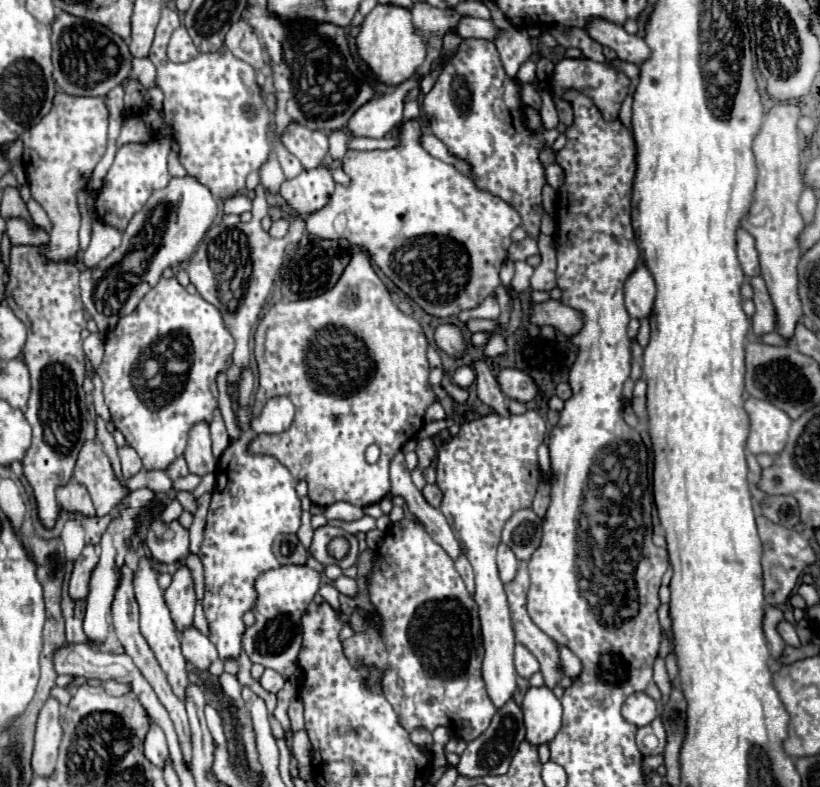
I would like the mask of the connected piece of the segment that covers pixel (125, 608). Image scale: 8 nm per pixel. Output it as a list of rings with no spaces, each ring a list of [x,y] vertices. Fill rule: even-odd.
[[[124,568],[124,580],[120,580],[120,588],[116,592],[116,604],[112,604],[112,626],[114,626],[114,632],[116,632],[116,638],[120,640],[120,644],[124,646],[126,654],[132,656],[134,664],[138,666],[138,670],[142,672],[142,676],[150,682],[150,686],[154,688],[154,692],[158,694],[160,702],[166,706],[172,722],[174,722],[174,728],[180,736],[180,744],[182,744],[182,752],[184,752],[184,760],[190,760],[192,758],[192,744],[190,744],[190,728],[188,728],[188,716],[186,716],[186,708],[184,708],[184,700],[178,698],[166,678],[166,672],[160,668],[154,652],[150,650],[148,642],[144,640],[144,636],[140,634],[138,630],[138,604],[136,604],[136,598],[134,598],[134,592],[132,592],[132,570],[130,568]]]

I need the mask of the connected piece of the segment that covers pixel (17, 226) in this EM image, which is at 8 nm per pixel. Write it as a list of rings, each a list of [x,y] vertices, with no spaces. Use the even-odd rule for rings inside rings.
[[[12,218],[6,222],[8,226],[8,238],[12,246],[26,246],[26,244],[46,244],[48,242],[48,234],[44,230],[32,232],[30,226],[24,220]]]

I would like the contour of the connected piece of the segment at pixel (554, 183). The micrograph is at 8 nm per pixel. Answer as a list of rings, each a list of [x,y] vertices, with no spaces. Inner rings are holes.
[[[557,163],[546,165],[547,183],[553,188],[559,189],[564,182],[564,172]]]

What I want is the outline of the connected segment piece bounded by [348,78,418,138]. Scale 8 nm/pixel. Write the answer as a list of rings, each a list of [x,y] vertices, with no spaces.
[[[410,78],[394,88],[390,94],[382,94],[366,102],[362,108],[354,112],[348,120],[348,130],[354,136],[368,136],[368,138],[384,138],[388,132],[402,126],[402,112],[404,112],[404,98],[416,86],[416,78]]]

